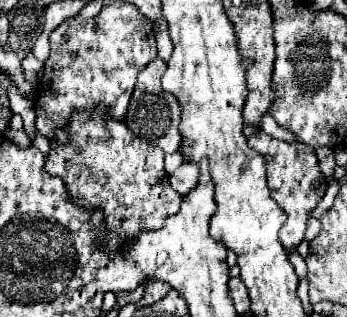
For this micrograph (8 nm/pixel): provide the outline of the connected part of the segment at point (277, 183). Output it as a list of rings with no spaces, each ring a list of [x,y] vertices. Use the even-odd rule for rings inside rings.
[[[265,132],[252,134],[248,138],[248,146],[262,152],[266,158],[266,170],[268,170],[268,188],[272,194],[272,200],[286,212],[288,220],[282,228],[282,244],[286,252],[292,252],[302,240],[306,222],[310,218],[310,212],[316,208],[316,204],[322,200],[326,192],[326,180],[320,172],[314,148],[300,144],[300,142],[284,142],[277,138],[270,138]]]

